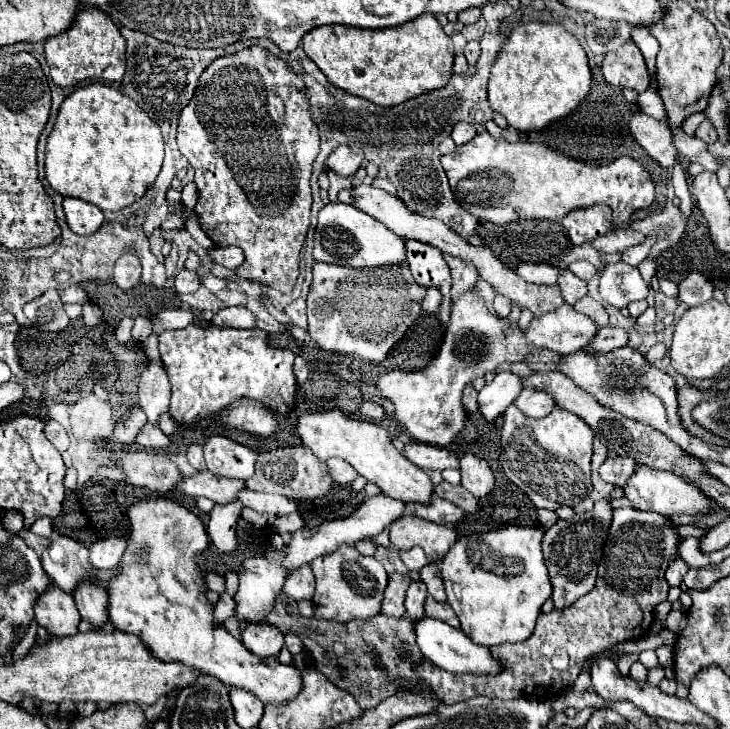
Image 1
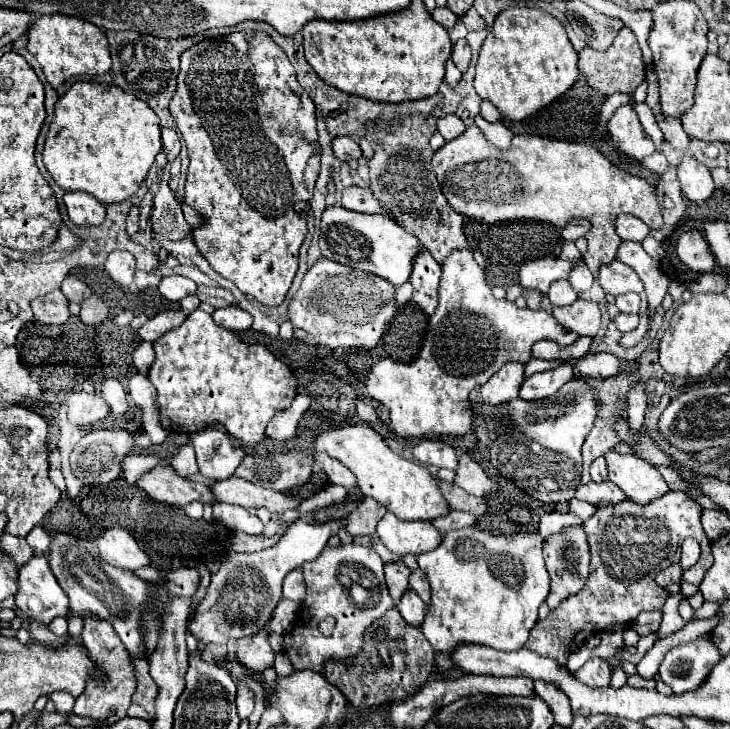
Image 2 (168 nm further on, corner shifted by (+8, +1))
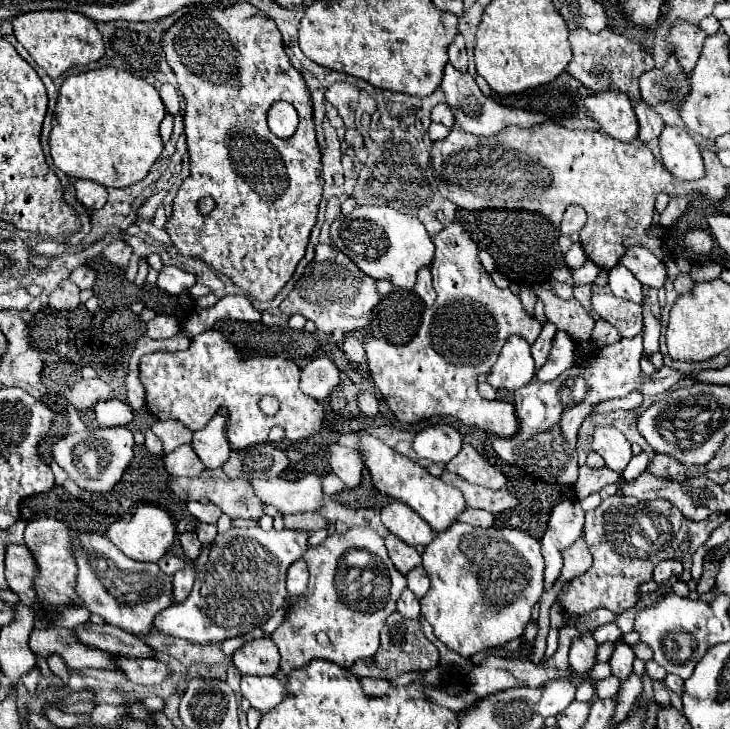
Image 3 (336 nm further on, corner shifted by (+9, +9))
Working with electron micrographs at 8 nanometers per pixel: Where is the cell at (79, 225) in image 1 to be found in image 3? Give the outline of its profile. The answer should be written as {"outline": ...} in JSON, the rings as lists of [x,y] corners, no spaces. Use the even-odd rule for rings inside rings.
{"outline":[[[75,180],[75,190],[77,190],[77,198],[89,210],[99,210],[107,202],[107,190],[105,190],[105,186],[101,186],[97,182],[91,182],[91,180]]]}

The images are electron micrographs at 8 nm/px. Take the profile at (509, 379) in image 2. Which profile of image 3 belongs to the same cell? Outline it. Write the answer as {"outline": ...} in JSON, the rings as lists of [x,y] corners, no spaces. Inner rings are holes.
{"outline":[[[517,334],[509,336],[495,366],[487,374],[487,382],[493,388],[507,388],[519,390],[535,376],[535,364],[531,356],[531,346]]]}

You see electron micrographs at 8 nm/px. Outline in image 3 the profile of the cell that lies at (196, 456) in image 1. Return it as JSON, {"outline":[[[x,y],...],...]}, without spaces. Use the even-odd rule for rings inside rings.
{"outline":[[[183,444],[171,454],[167,454],[165,468],[171,476],[187,476],[187,478],[197,478],[205,472],[205,466],[201,466],[201,460],[197,458],[197,454],[189,444]]]}

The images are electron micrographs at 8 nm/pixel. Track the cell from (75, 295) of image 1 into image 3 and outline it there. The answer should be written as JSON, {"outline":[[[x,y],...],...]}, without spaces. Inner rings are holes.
{"outline":[[[79,266],[79,268],[75,268],[73,272],[71,272],[71,282],[75,282],[81,290],[85,290],[85,288],[91,288],[93,284],[95,284],[95,270],[93,268],[89,268],[89,266]]]}

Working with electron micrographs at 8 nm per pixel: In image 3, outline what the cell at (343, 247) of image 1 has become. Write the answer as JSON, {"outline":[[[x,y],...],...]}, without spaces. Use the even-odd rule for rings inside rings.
{"outline":[[[359,206],[349,216],[339,216],[331,224],[333,246],[341,248],[361,272],[371,278],[385,278],[397,288],[411,290],[417,280],[417,272],[431,264],[433,242],[425,226],[417,218],[403,216],[389,206]]]}

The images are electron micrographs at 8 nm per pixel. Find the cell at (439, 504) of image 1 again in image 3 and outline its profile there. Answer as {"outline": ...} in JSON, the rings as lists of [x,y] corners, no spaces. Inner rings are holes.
{"outline":[[[467,508],[465,514],[461,514],[459,522],[467,522],[471,526],[483,526],[483,528],[489,528],[493,526],[495,522],[495,516],[491,512],[485,512],[485,510],[473,510],[473,508]]]}

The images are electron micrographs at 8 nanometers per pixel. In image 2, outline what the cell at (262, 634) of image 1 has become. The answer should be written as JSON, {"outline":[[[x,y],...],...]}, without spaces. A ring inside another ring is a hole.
{"outline":[[[260,630],[254,636],[240,638],[238,648],[236,648],[236,658],[254,672],[262,672],[268,666],[272,666],[274,664],[274,650],[270,648],[268,636],[270,636],[268,630]]]}

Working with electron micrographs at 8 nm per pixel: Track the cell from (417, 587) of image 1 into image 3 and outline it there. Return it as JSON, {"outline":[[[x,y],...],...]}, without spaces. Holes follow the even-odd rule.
{"outline":[[[405,588],[399,602],[397,602],[397,610],[405,618],[419,618],[419,600],[417,600],[417,596],[413,596],[413,592]]]}

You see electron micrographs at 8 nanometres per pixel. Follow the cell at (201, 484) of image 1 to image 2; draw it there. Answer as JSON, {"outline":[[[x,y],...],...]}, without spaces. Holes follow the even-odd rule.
{"outline":[[[232,476],[226,480],[216,480],[210,486],[216,502],[226,502],[226,504],[238,504],[246,510],[266,506],[270,512],[284,512],[296,508],[302,500],[288,496],[288,494],[278,494],[274,490],[266,490],[260,486],[254,486],[252,482]]]}

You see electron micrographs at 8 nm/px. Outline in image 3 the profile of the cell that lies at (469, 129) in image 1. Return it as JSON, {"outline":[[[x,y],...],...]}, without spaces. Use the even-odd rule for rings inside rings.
{"outline":[[[441,102],[441,104],[437,104],[437,106],[433,106],[433,110],[431,110],[431,120],[433,122],[439,122],[439,124],[445,124],[445,126],[453,126],[453,112],[449,110],[449,106],[445,104],[445,102]]]}

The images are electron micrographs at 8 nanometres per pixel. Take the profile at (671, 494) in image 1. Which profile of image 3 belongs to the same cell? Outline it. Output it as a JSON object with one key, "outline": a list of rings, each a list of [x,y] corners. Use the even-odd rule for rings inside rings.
{"outline":[[[597,426],[591,434],[591,448],[603,456],[605,466],[623,472],[631,460],[629,440],[613,426]]]}

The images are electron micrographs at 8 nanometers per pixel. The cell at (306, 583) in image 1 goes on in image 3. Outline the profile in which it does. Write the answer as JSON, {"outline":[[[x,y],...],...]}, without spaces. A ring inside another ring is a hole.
{"outline":[[[297,560],[287,570],[287,592],[293,596],[301,596],[307,590],[309,572],[305,566],[305,560]]]}

